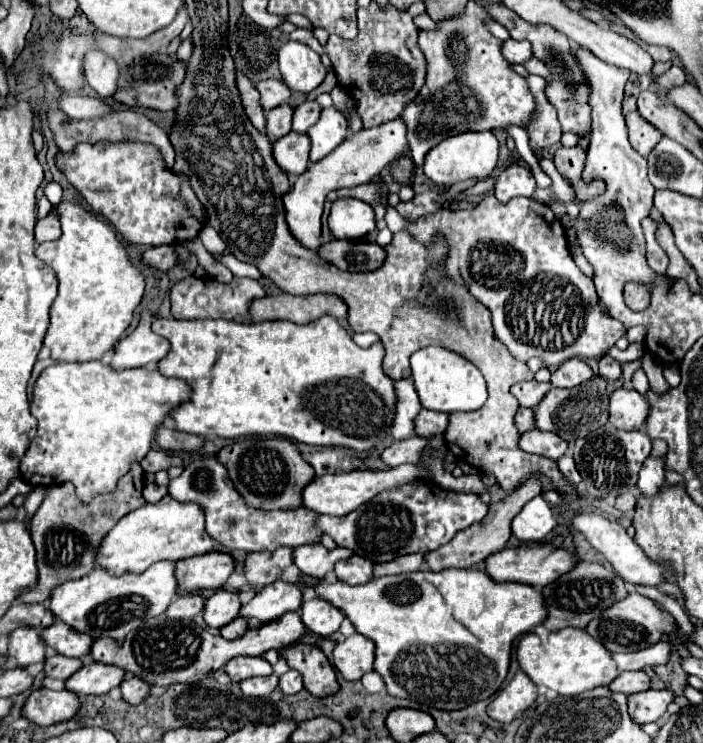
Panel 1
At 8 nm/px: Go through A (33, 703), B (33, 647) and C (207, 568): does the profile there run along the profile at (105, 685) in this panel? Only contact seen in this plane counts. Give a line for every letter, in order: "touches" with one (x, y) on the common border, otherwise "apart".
A: touches (72, 691)
B: apart
C: apart

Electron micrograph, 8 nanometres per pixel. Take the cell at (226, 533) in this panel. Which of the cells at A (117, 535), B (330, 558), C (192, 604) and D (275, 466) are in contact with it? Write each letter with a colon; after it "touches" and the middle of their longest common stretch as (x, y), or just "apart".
A: touches (203, 513)
B: touches (307, 543)
C: apart
D: touches (243, 498)

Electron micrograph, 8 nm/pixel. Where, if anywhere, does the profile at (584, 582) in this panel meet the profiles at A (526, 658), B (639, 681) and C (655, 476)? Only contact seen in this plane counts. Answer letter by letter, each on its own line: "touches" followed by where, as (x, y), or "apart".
A: touches (568, 627)
B: apart
C: apart

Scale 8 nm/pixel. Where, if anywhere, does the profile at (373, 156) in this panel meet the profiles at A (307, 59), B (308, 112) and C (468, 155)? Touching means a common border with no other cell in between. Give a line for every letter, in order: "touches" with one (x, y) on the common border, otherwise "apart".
A: apart
B: apart
C: apart

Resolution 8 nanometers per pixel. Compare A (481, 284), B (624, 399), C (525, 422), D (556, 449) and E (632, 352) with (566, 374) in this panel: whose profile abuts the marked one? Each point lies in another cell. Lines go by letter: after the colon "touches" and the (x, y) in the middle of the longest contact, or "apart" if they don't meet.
A: touches (567, 359)
B: apart
C: apart
D: apart
E: apart

